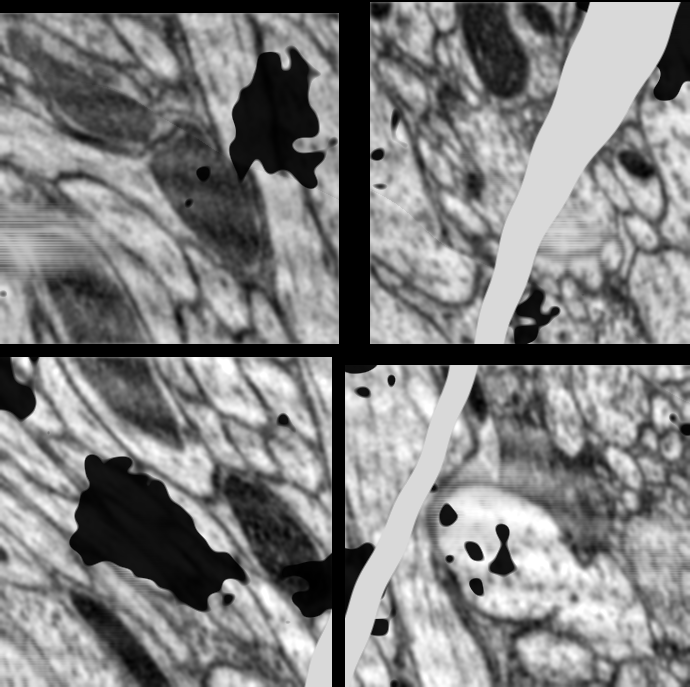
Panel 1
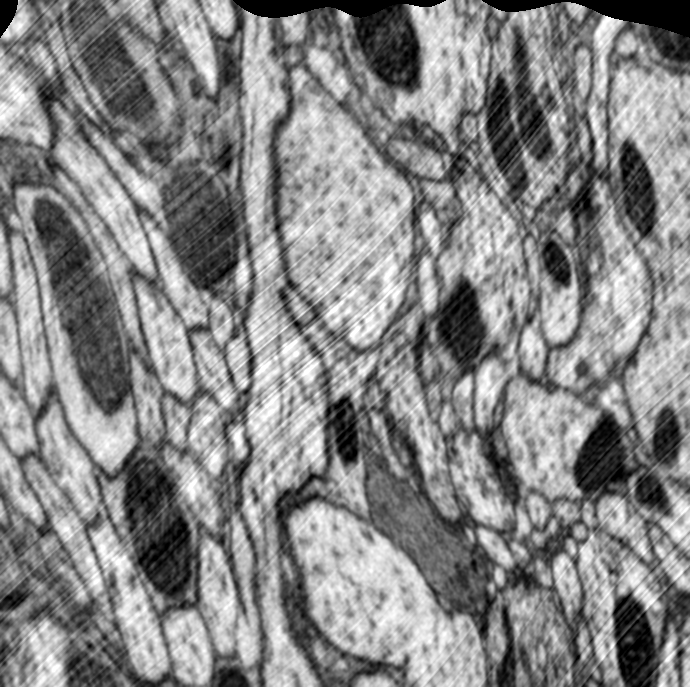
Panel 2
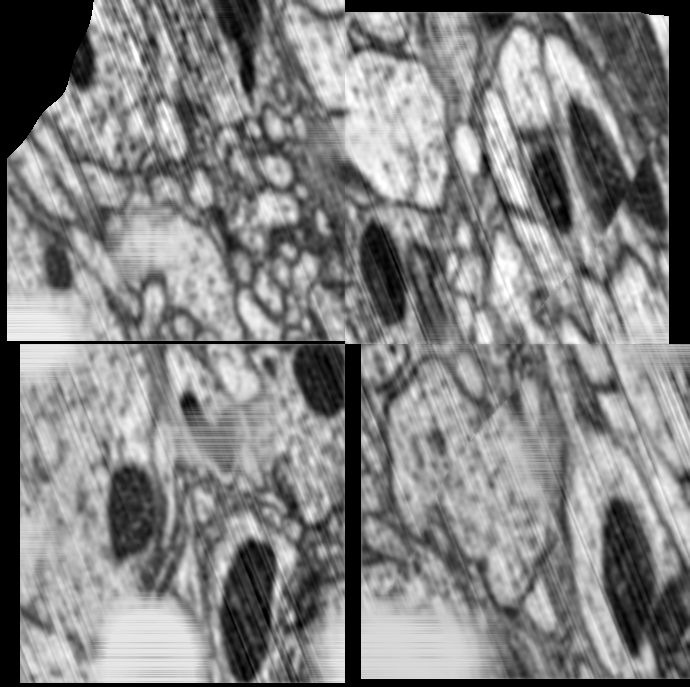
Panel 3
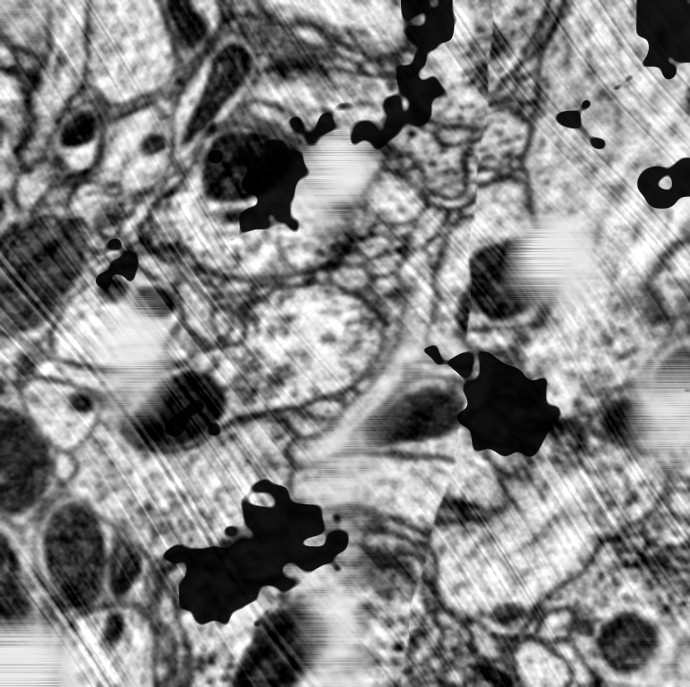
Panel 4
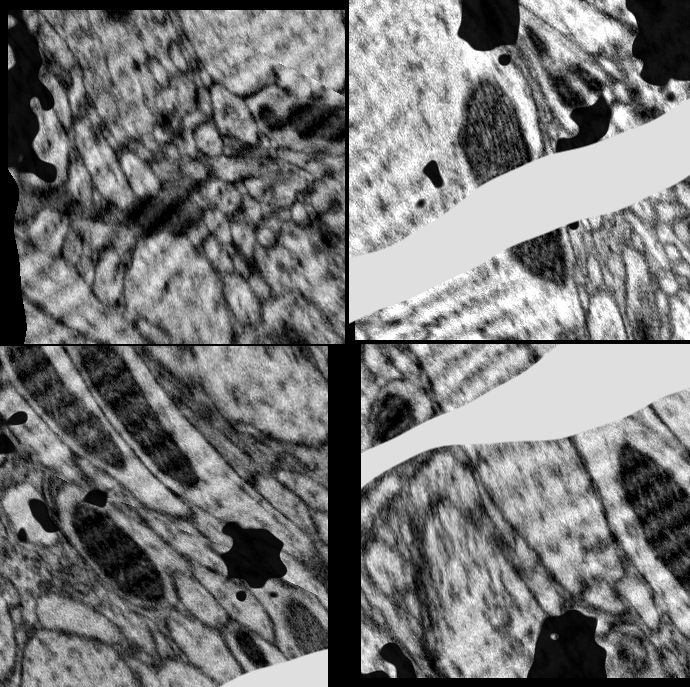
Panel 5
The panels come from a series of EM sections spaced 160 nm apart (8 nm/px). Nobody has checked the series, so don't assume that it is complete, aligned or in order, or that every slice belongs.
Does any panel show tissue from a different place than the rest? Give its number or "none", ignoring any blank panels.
4

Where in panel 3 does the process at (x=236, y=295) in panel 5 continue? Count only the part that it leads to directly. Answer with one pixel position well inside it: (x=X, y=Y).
(x=261, y=327)

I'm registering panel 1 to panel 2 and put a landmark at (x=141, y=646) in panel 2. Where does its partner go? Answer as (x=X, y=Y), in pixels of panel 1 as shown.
(x=302, y=663)

